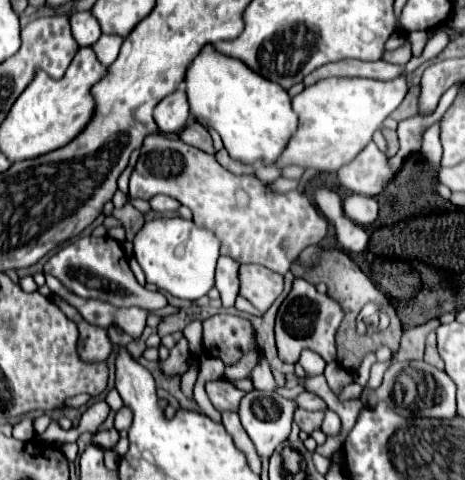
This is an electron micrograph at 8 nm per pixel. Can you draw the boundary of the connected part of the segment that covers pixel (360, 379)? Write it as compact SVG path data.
M373 353L365 355L365 359L363 359L361 367L359 367L359 369L357 369L357 373L355 373L355 381L357 381L359 385L363 385L363 387L365 387L367 379L369 379L369 369L371 369L371 365L373 365L373 363L375 363L375 355L373 355Z

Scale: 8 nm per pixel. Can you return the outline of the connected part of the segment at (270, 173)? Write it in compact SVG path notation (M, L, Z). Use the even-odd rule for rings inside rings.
M275 166L260 167L255 171L255 175L264 183L272 183L281 177L281 170Z

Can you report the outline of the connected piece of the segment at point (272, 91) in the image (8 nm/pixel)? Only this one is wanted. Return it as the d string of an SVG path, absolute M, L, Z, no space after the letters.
M211 43L203 47L203 51L189 65L185 75L185 93L187 93L191 115L203 127L215 129L223 139L223 145L229 151L229 155L243 163L271 165L281 155L289 137L297 129L297 115L291 109L291 97L287 95L287 91L277 83L263 79L261 75L255 75L255 71L251 71L243 61L231 59L229 55L219 55L219 51L215 51Z

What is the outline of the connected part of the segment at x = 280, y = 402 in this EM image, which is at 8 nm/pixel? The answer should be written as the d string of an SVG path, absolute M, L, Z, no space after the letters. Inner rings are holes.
M251 391L251 393L247 393L243 397L241 407L239 407L239 417L241 417L243 429L247 431L249 439L253 441L259 457L271 457L275 447L279 443L287 441L287 437L291 433L295 409L297 409L295 399L281 397L281 395L273 393L273 391Z

